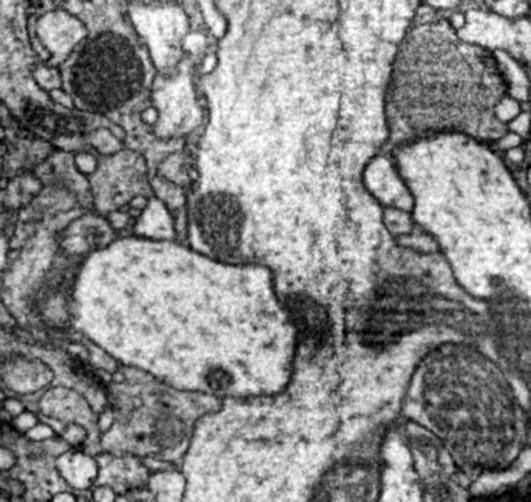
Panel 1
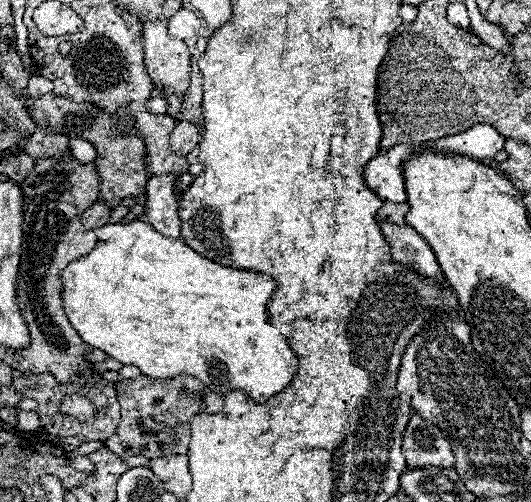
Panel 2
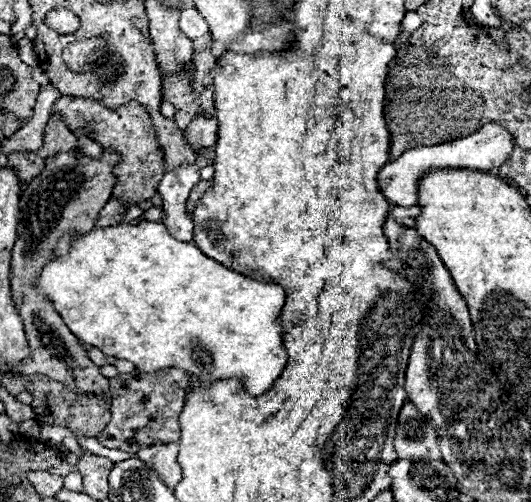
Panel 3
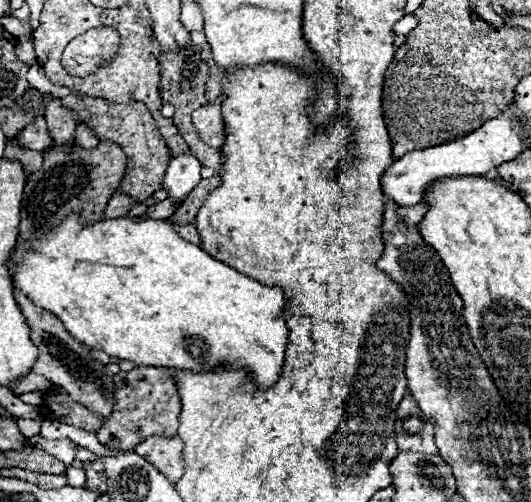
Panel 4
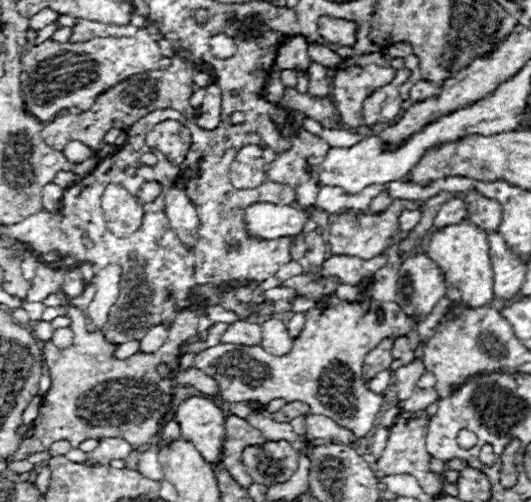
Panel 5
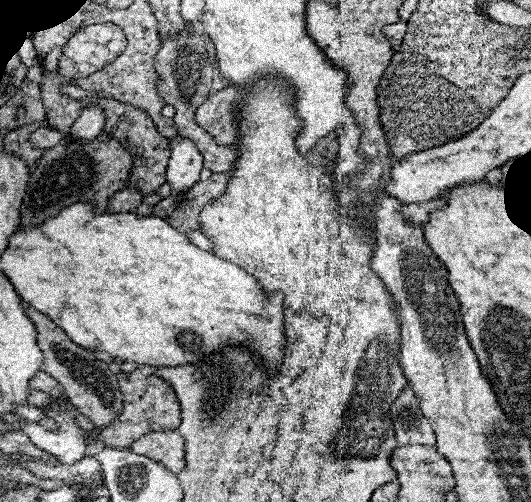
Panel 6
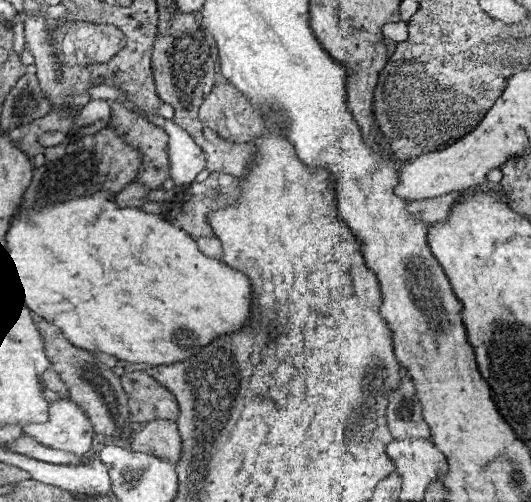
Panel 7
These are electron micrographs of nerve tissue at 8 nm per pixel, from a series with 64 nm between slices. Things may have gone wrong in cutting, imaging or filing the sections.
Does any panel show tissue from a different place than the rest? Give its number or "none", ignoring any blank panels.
5

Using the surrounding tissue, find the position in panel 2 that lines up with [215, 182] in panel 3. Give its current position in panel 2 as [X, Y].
[207, 177]

